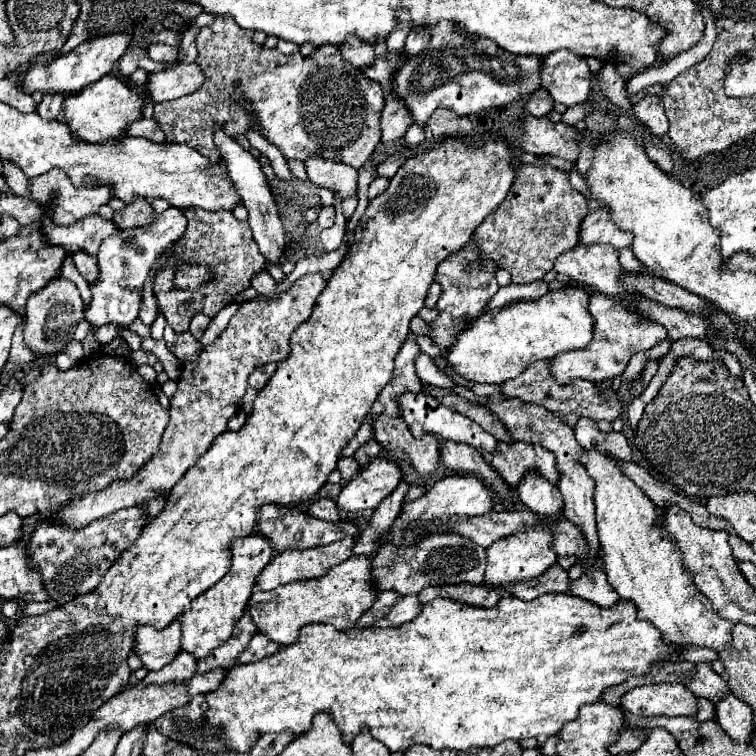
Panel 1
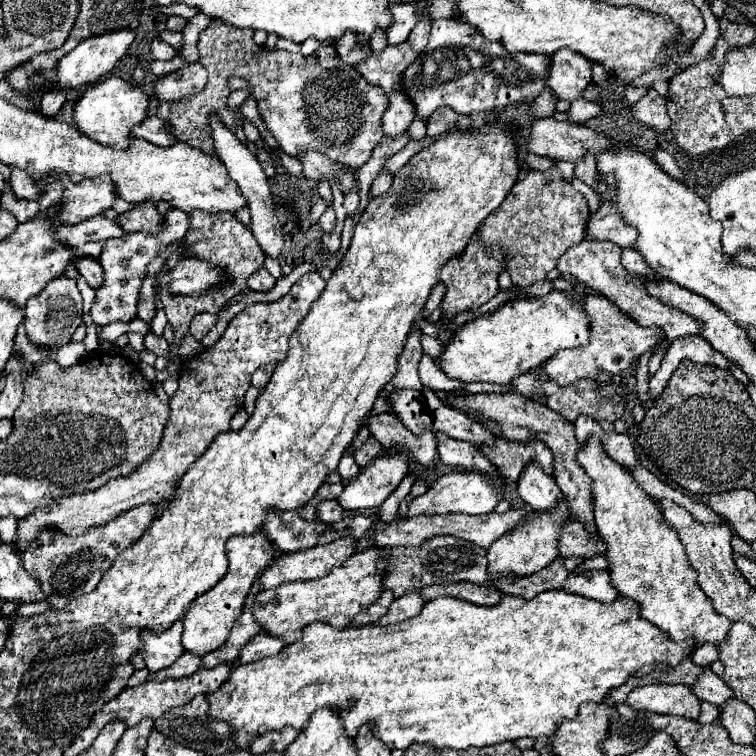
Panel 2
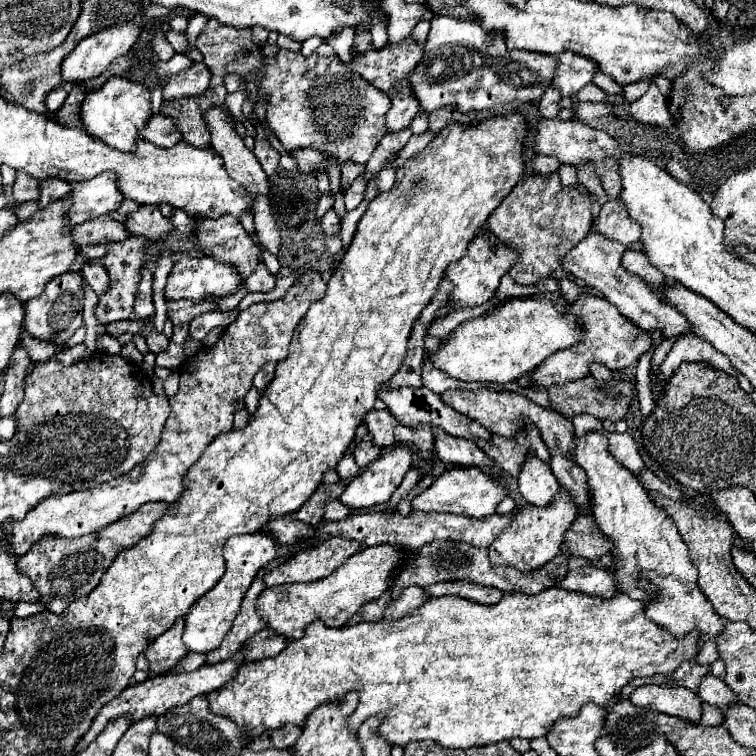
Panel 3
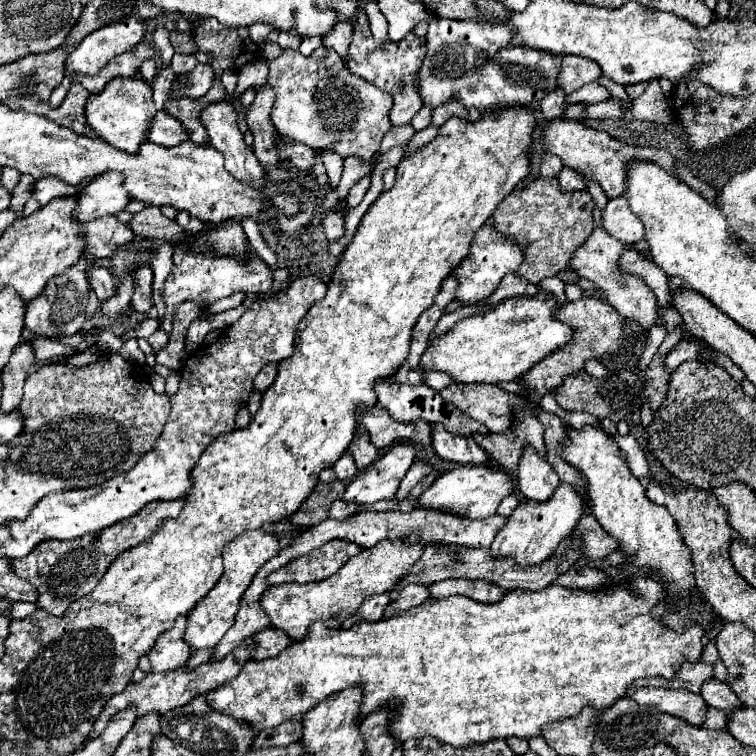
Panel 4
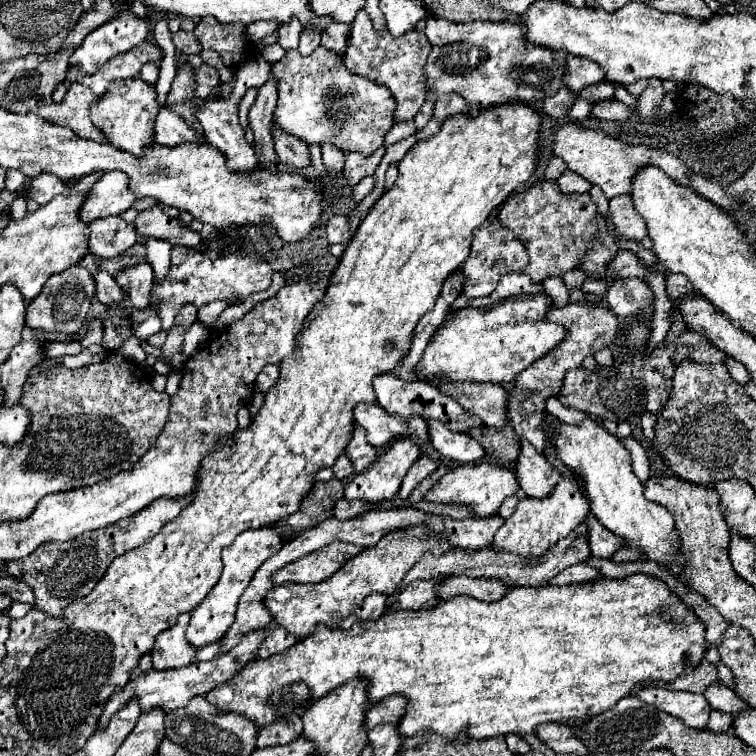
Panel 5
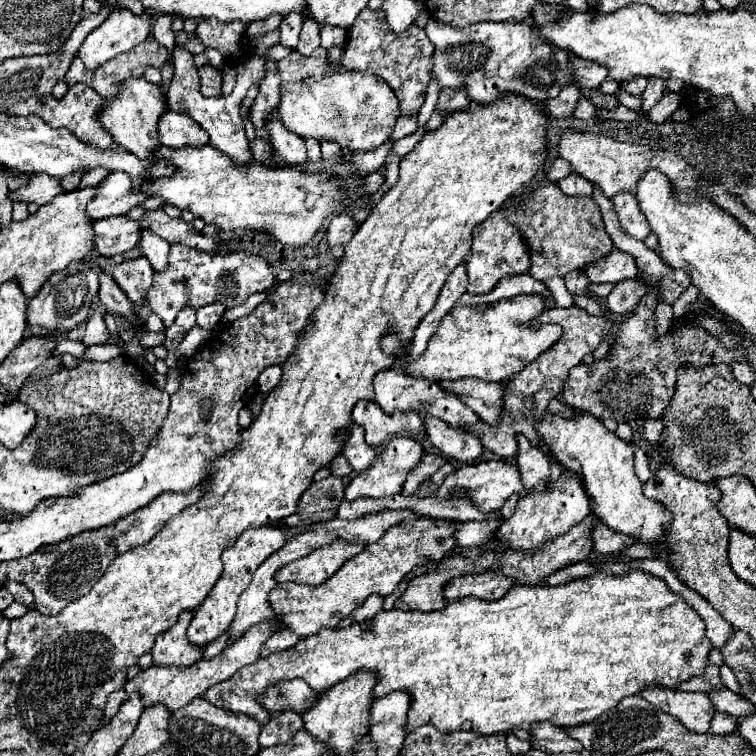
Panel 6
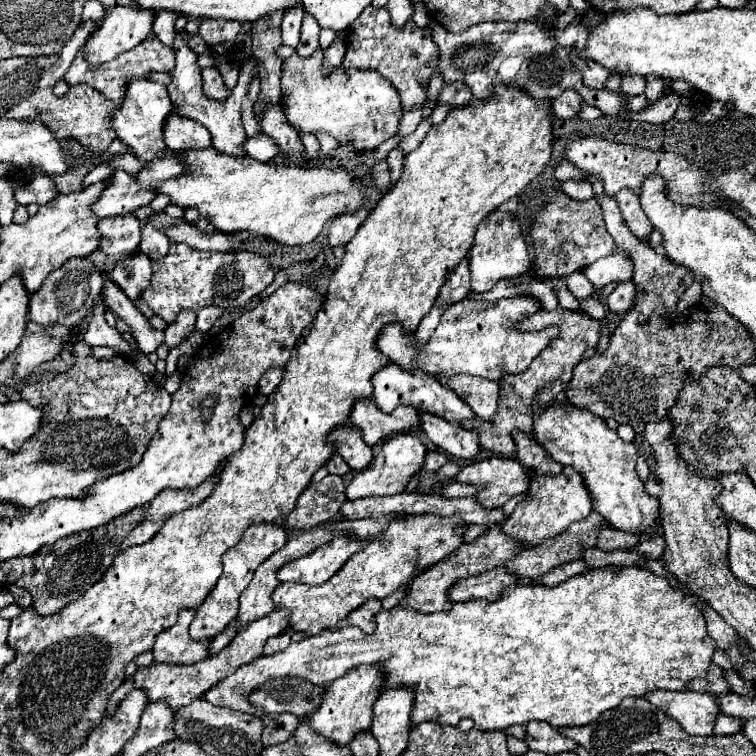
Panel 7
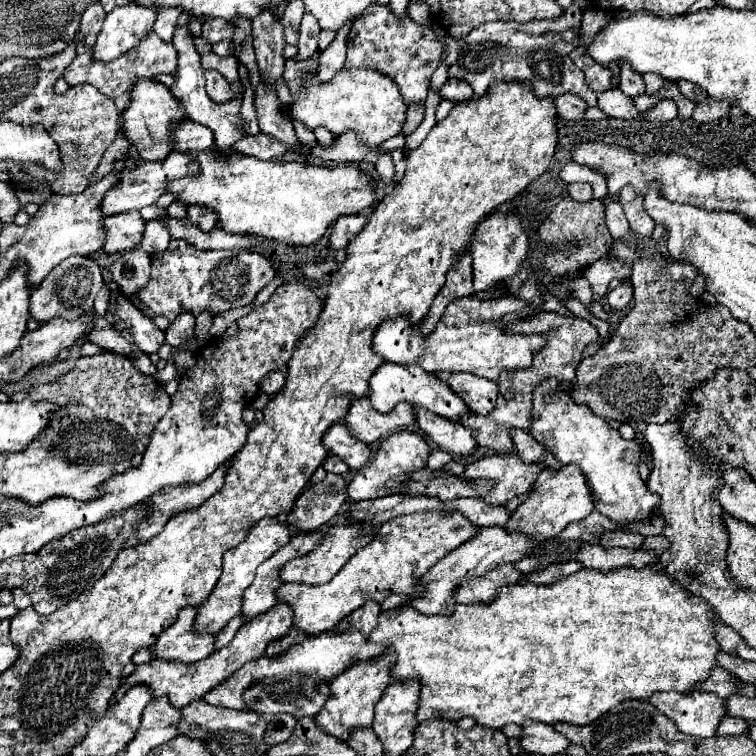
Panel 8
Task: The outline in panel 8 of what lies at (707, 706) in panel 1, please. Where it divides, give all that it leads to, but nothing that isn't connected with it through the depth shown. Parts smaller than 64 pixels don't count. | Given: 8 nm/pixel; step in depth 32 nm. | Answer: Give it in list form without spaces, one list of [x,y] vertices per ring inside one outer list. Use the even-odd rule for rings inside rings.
[[[724,716],[724,718],[720,718],[716,734],[718,736],[738,736],[738,734],[746,734],[744,728],[748,728],[746,720],[740,720],[734,716]]]

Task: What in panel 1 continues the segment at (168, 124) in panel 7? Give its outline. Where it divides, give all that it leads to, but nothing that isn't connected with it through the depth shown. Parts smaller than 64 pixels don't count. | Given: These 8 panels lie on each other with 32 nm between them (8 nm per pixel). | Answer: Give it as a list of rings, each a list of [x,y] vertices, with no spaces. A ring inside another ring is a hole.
[[[136,120],[132,124],[128,124],[128,128],[124,130],[126,136],[142,136],[148,138],[152,142],[164,142],[164,132],[160,132],[156,120]]]

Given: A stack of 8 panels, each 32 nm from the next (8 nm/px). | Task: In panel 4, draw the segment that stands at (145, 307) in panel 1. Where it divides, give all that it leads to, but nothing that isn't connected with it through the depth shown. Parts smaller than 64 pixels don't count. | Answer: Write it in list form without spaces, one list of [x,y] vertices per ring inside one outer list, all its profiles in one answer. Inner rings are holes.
[[[150,264],[140,266],[140,272],[136,272],[136,296],[132,298],[132,308],[142,316],[150,316],[150,310],[152,310],[152,268]]]

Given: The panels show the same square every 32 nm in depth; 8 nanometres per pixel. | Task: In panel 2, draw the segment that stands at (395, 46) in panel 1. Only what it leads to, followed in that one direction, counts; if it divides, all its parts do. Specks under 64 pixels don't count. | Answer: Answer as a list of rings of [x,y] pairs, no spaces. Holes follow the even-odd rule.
[[[392,4],[392,16],[394,24],[392,30],[388,30],[388,46],[400,46],[406,42],[410,30],[416,24],[416,18],[410,4]]]

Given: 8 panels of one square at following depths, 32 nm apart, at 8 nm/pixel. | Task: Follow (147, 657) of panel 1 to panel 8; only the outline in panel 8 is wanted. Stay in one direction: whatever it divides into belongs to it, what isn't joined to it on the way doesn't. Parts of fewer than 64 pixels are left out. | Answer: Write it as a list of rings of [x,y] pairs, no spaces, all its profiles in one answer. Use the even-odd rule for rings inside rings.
[[[196,608],[180,610],[176,622],[158,636],[154,644],[154,658],[184,664],[208,658],[214,652],[214,636],[192,636],[194,618]]]

